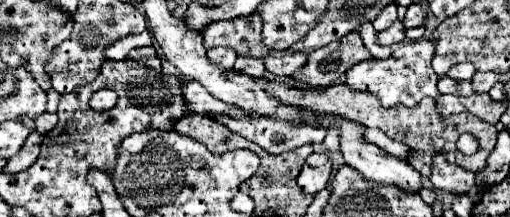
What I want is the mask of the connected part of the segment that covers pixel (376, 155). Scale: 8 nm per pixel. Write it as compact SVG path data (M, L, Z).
M297 107L299 111L303 111L307 115L307 119L301 119L301 121L289 121L293 125L309 125L311 121L317 121L323 129L331 129L335 127L339 131L339 143L341 143L341 153L345 157L345 163L351 165L353 169L357 169L359 173L363 173L363 177L367 179L373 179L377 183L393 183L397 187L401 187L403 191L419 191L423 185L421 185L421 175L419 171L415 171L409 163L401 161L401 159L395 159L391 155L385 155L385 151L381 151L377 145L365 141L363 133L365 133L365 125L361 123L353 123L349 119L343 119L341 115L331 115L331 113L317 113L317 111L311 111L311 109L303 109L303 107Z

